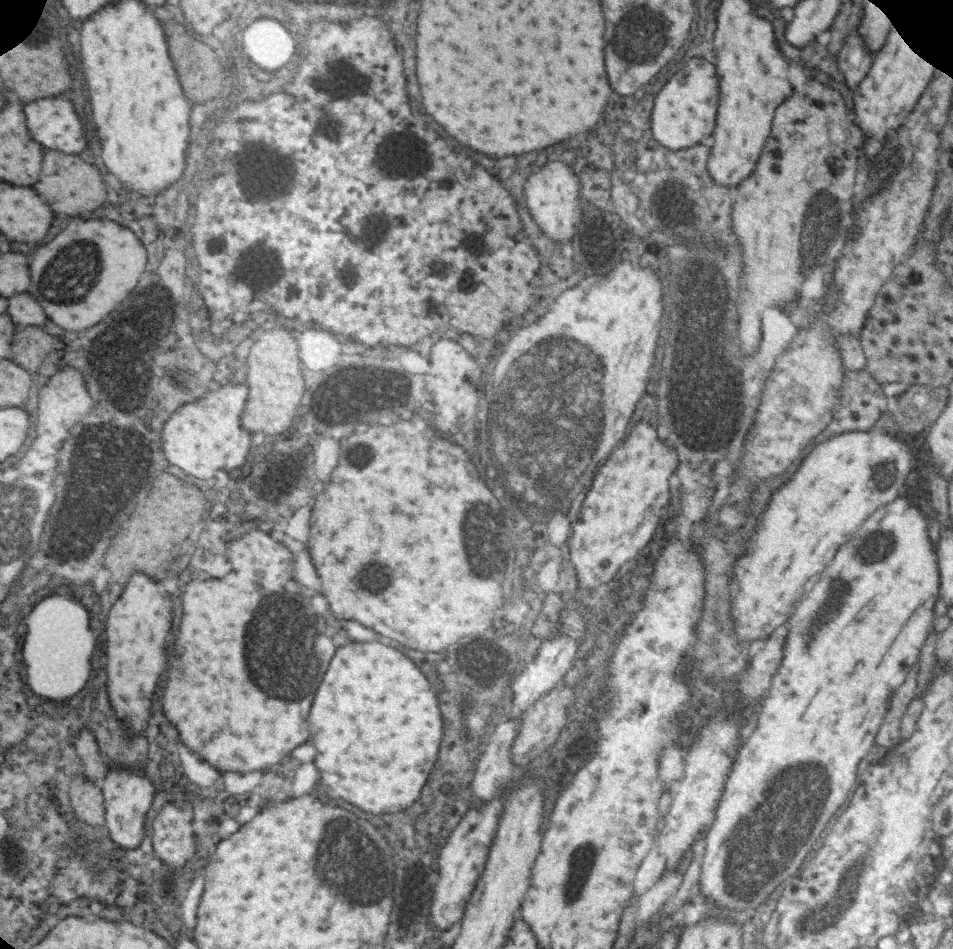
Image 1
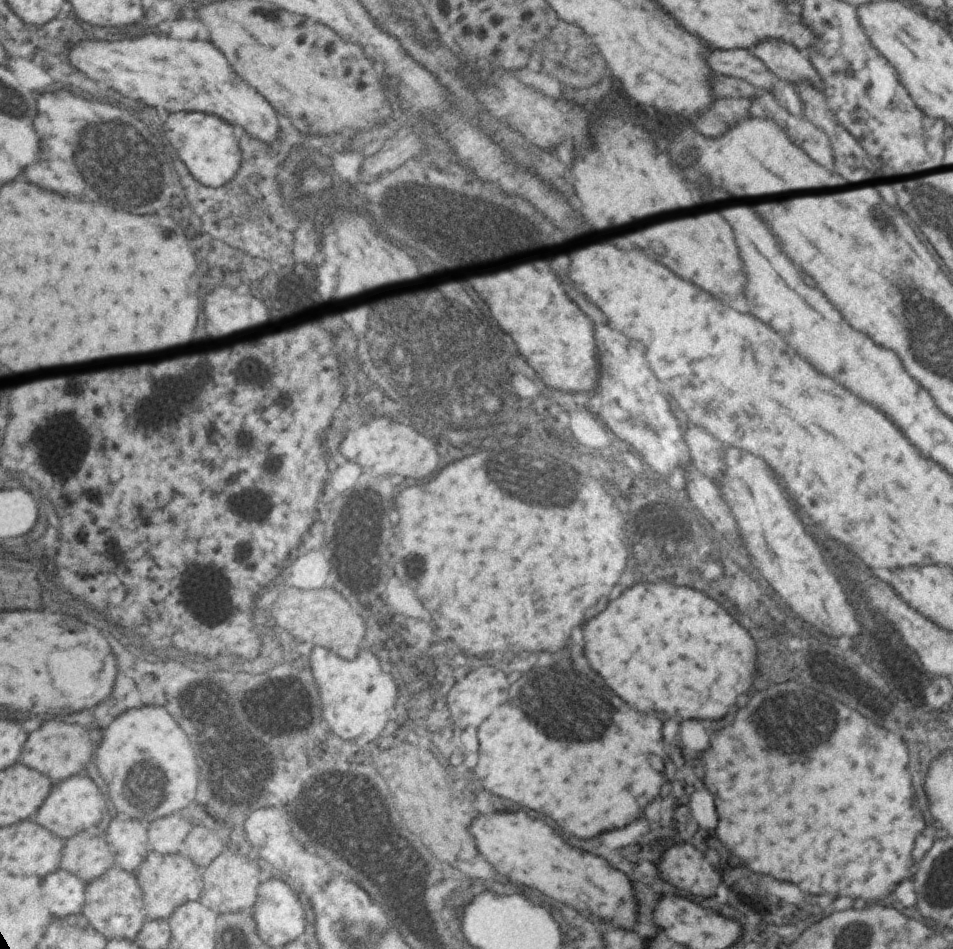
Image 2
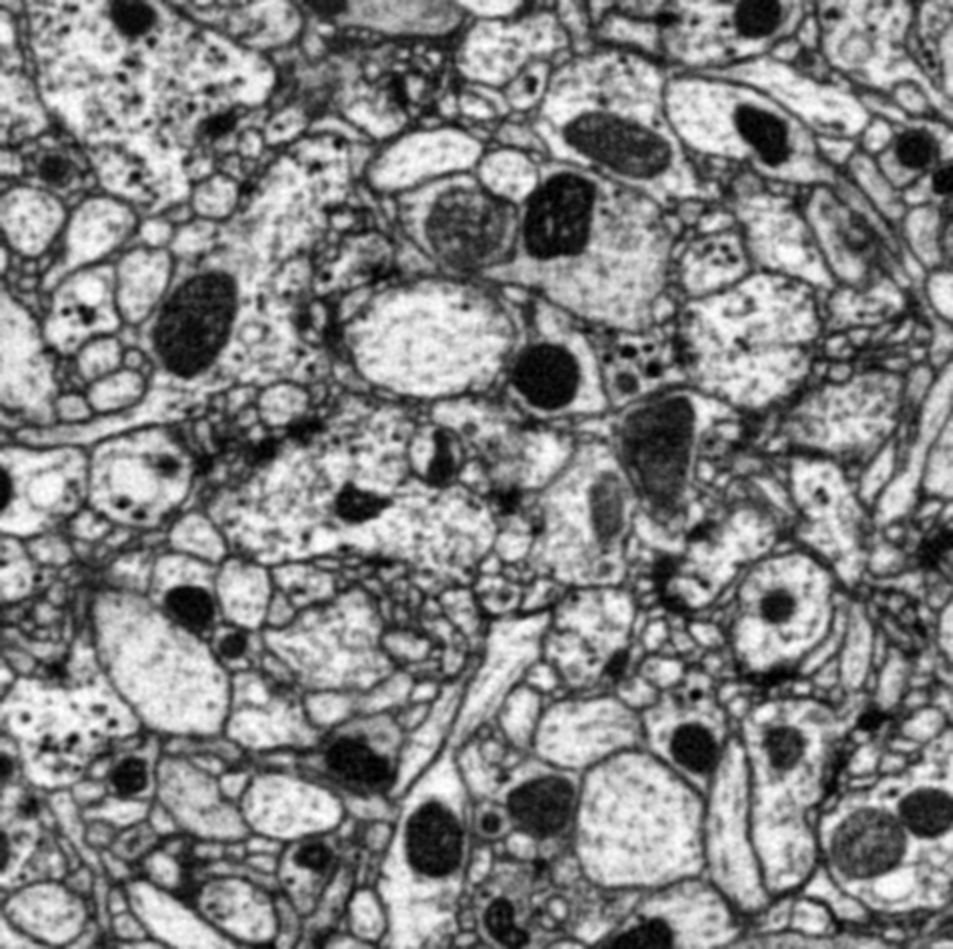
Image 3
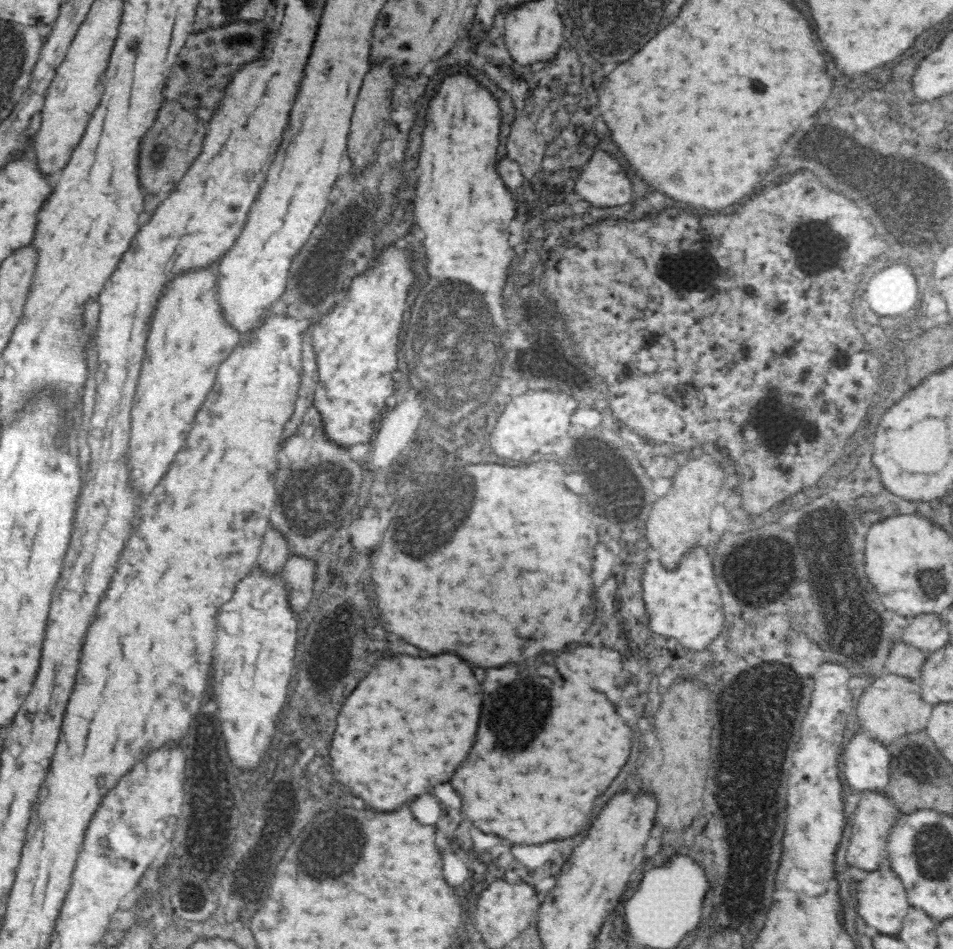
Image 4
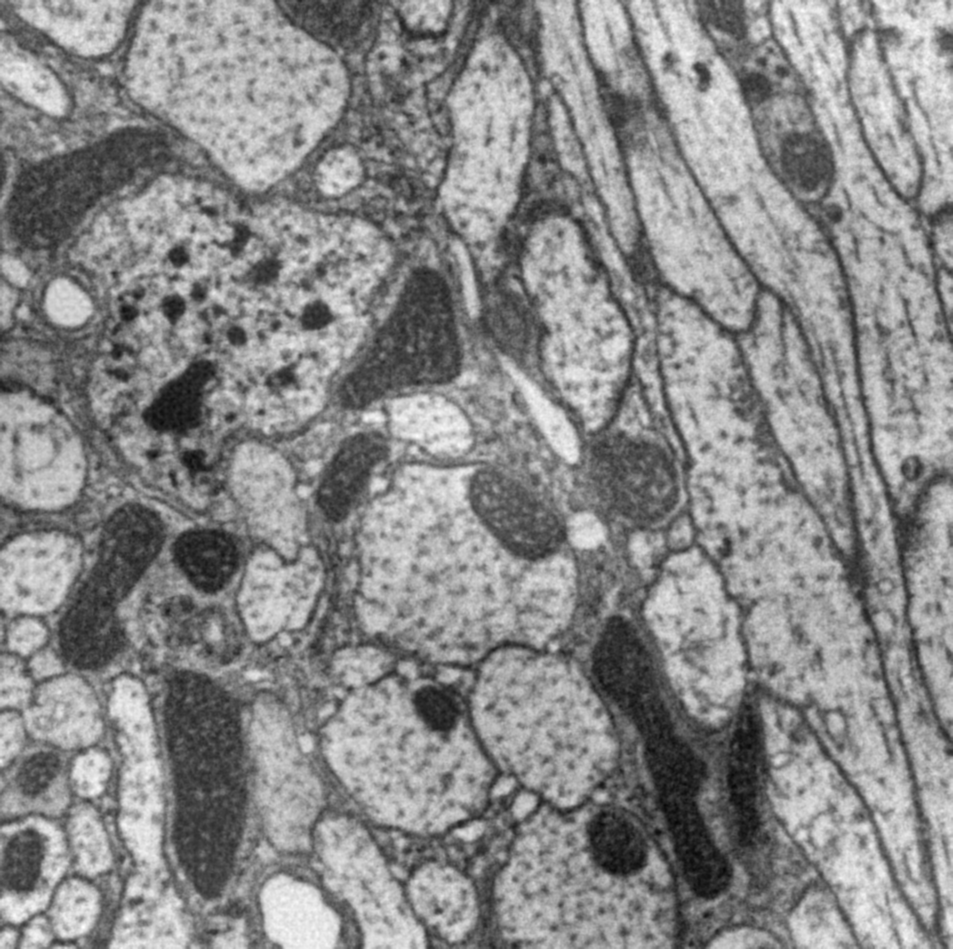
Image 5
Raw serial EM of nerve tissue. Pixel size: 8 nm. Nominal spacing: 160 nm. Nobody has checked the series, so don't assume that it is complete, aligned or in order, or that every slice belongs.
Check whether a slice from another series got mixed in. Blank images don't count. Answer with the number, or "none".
3

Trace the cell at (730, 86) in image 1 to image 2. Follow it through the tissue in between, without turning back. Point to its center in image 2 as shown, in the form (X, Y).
(174, 75)

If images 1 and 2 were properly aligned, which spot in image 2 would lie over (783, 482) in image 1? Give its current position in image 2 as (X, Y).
(596, 211)

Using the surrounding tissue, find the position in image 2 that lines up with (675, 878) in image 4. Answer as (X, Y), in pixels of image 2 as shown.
(512, 920)

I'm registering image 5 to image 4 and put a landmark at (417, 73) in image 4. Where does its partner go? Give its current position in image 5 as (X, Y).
(535, 73)

